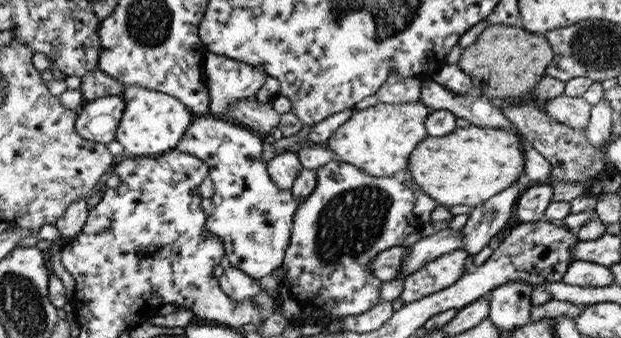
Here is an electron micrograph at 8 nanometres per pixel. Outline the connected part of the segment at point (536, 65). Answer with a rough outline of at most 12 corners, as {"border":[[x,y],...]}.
{"border":[[486,27],[457,65],[488,98],[521,97],[553,56],[543,34]]}

